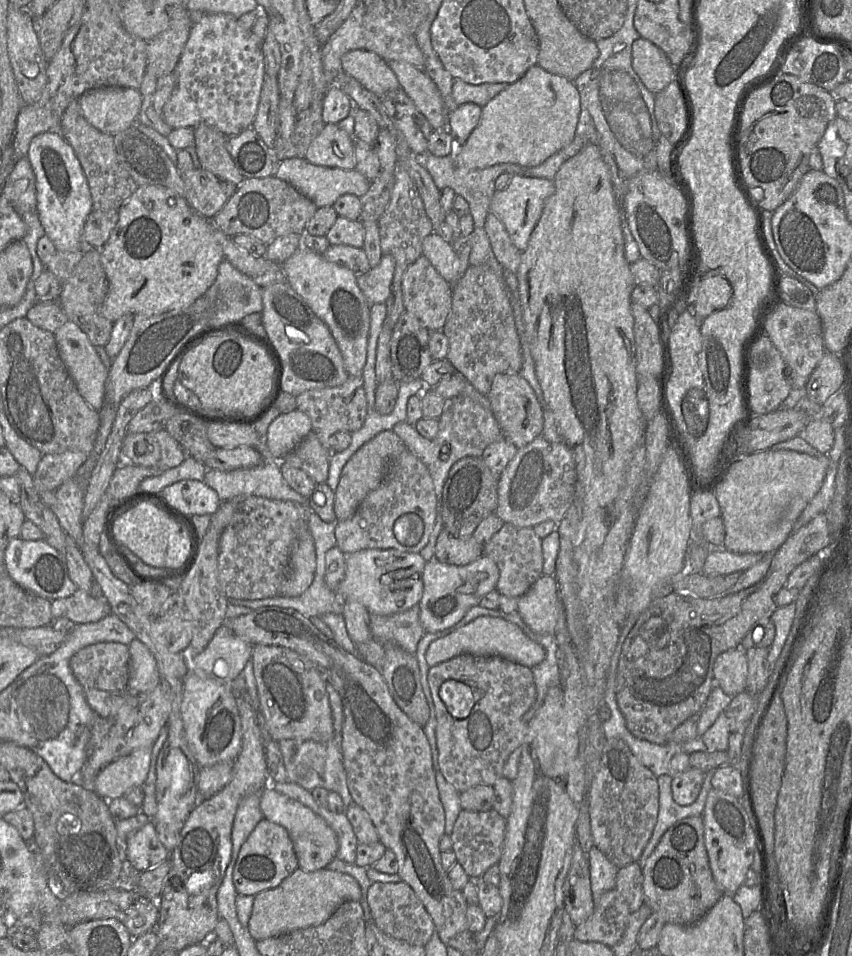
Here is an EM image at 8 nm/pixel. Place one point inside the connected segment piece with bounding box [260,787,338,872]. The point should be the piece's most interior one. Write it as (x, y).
(315, 843)

